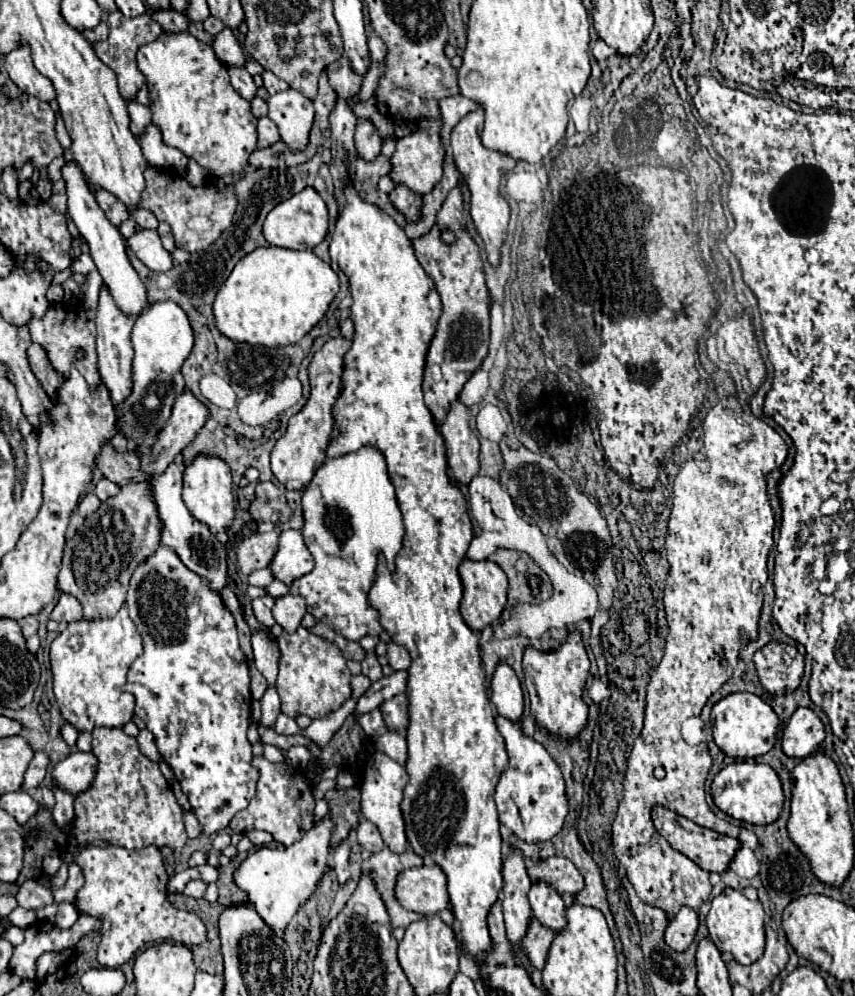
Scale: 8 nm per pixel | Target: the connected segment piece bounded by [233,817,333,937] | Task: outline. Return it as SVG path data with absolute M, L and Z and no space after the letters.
M325 817L323 823L319 827L309 829L301 841L293 843L291 847L285 847L283 851L261 847L253 855L249 855L241 863L241 867L237 867L233 873L235 883L249 895L249 901L257 907L259 917L279 937L283 937L283 931L295 917L297 909L305 905L305 901L311 897L319 877L327 867L327 857L331 849L331 831L333 823L329 817Z

